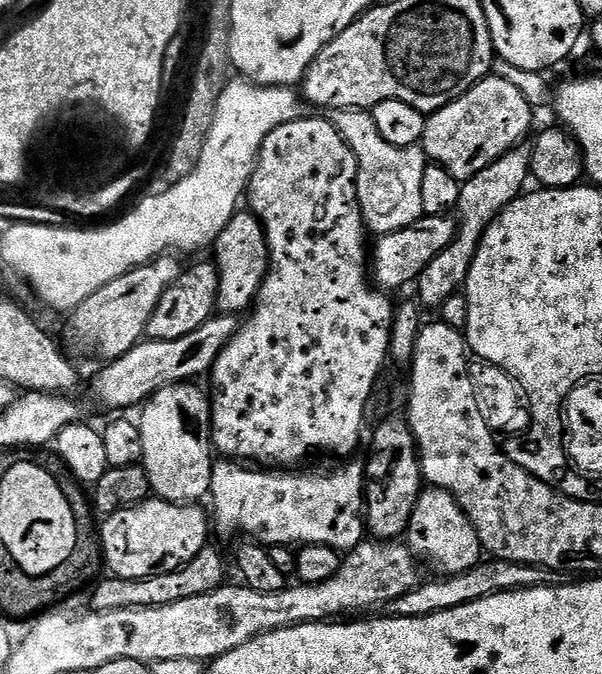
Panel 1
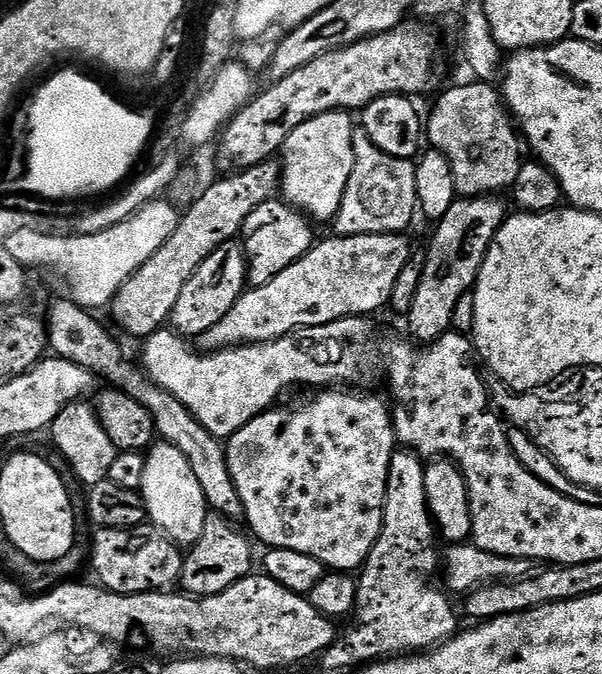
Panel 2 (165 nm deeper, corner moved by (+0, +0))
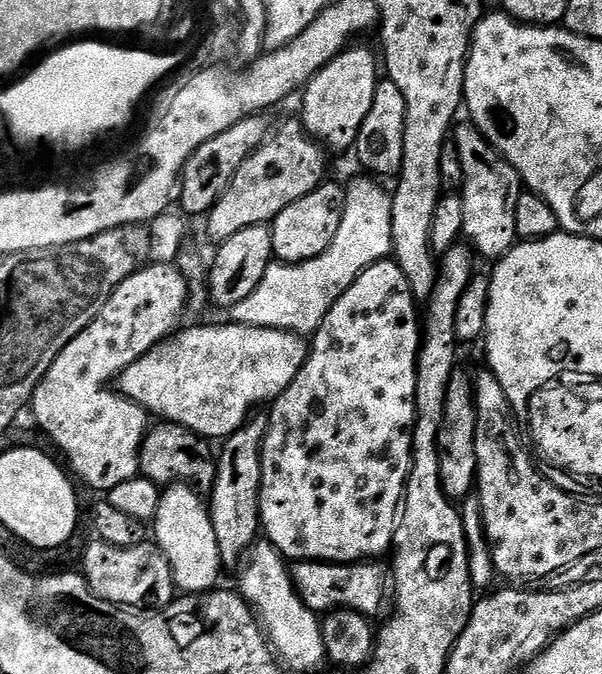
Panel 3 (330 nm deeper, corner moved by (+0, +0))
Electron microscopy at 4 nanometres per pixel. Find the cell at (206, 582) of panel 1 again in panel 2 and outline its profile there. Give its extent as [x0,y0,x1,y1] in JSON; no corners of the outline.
[178,511,253,598]

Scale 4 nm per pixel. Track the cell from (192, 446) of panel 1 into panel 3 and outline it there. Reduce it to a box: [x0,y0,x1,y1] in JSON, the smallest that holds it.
[154,484,222,594]

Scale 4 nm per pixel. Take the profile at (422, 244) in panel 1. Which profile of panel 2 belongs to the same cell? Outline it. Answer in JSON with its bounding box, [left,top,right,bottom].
[199,232,414,353]

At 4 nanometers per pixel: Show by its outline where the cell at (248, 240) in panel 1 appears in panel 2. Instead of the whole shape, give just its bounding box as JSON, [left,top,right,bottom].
[238,198,314,288]

